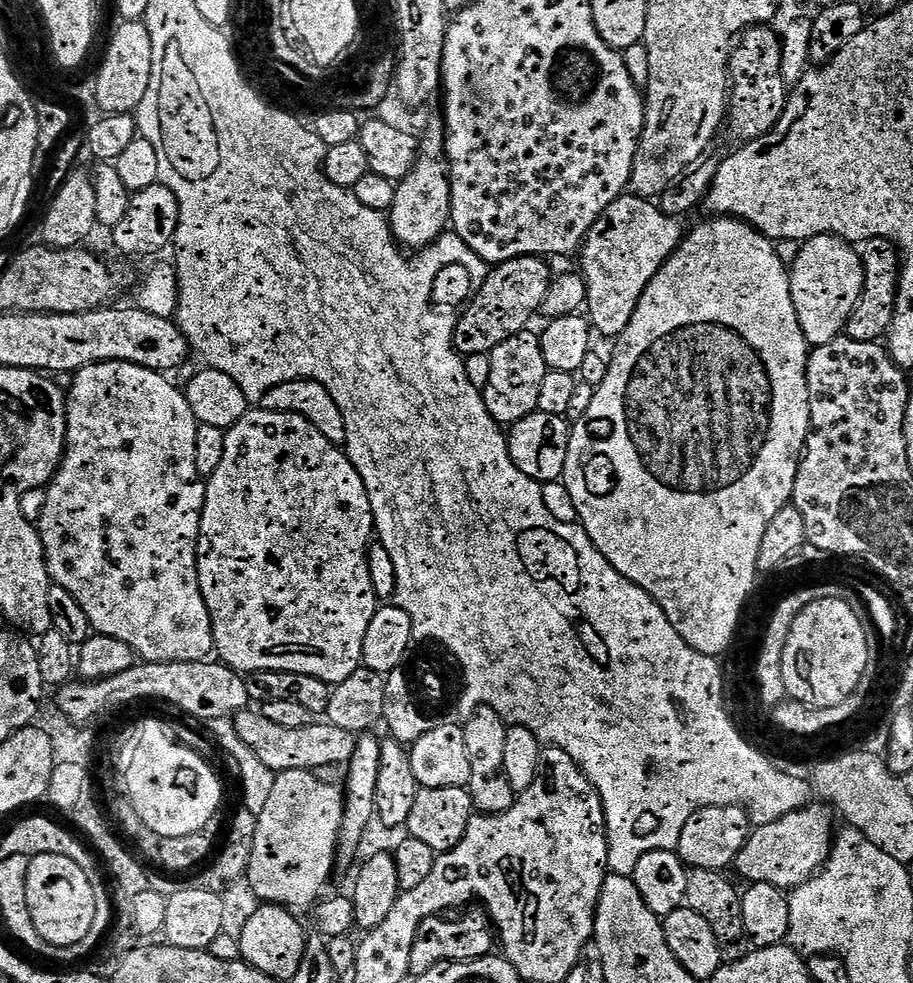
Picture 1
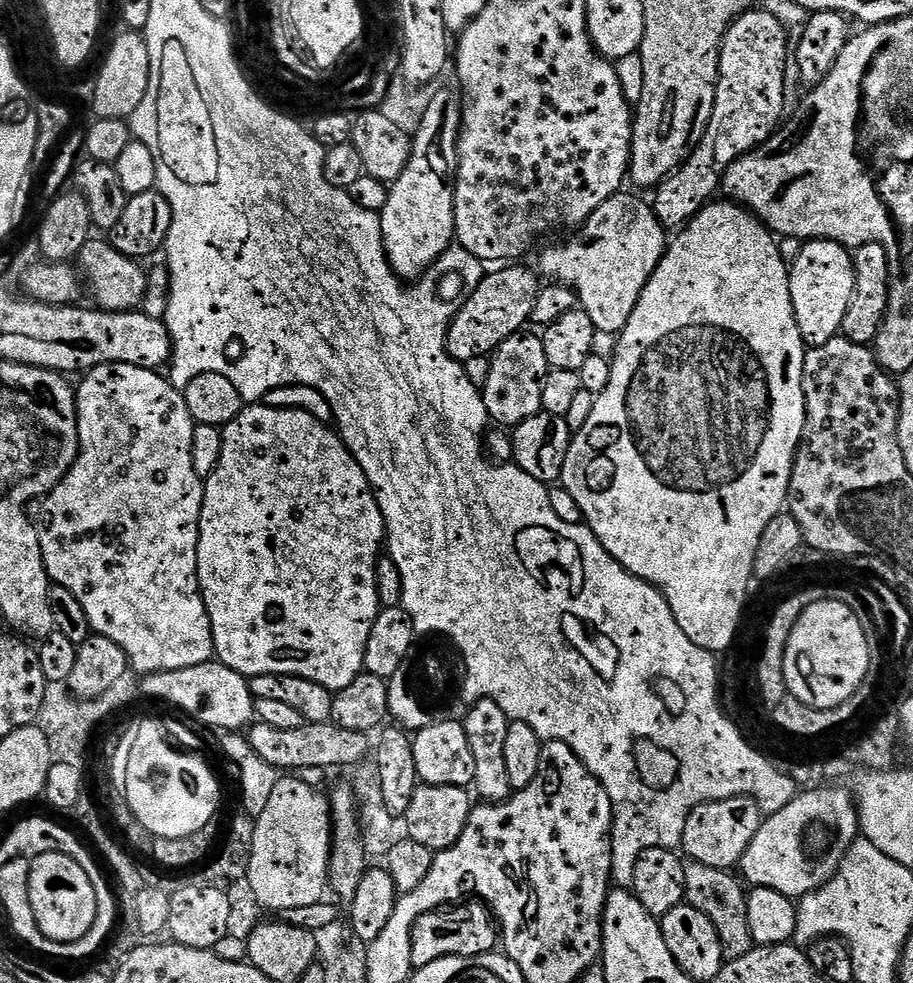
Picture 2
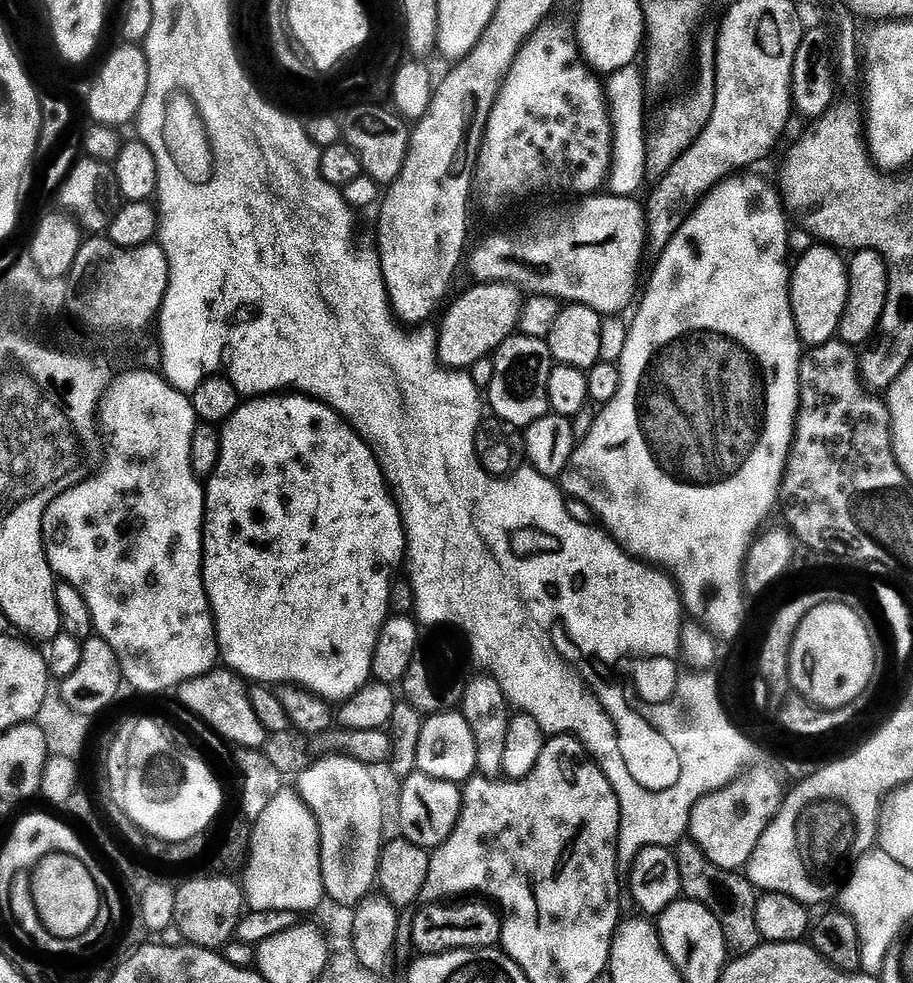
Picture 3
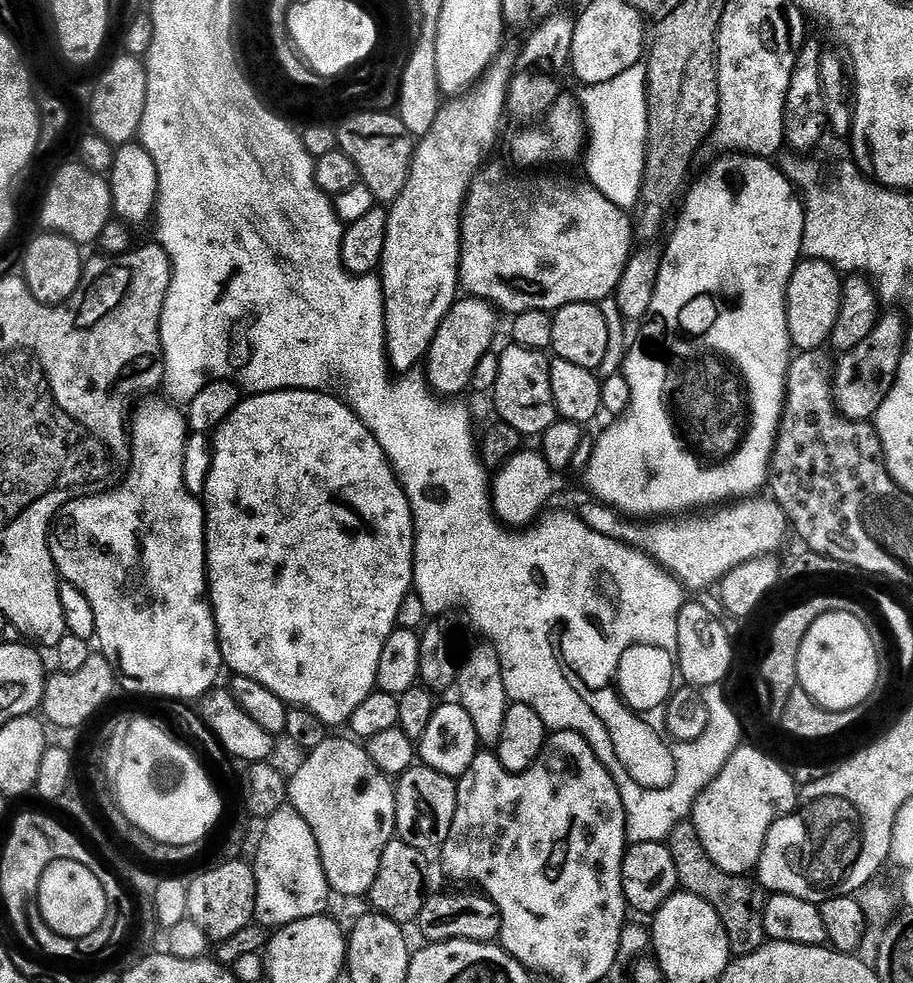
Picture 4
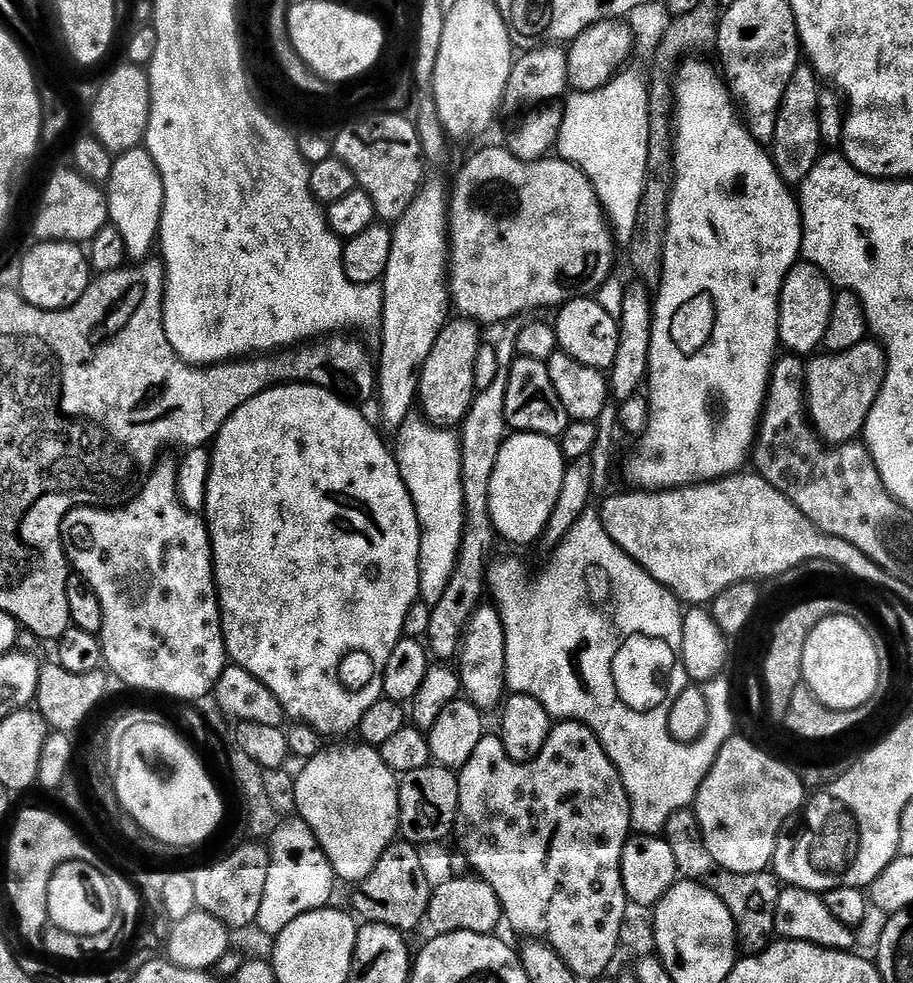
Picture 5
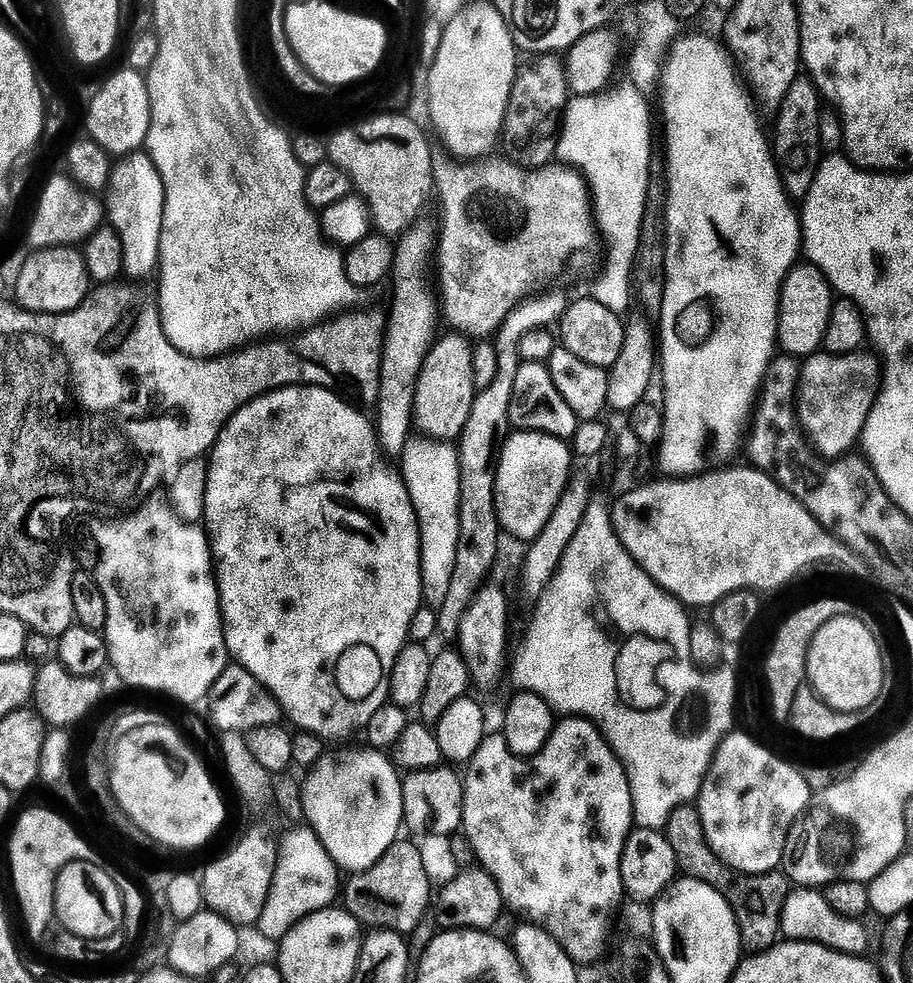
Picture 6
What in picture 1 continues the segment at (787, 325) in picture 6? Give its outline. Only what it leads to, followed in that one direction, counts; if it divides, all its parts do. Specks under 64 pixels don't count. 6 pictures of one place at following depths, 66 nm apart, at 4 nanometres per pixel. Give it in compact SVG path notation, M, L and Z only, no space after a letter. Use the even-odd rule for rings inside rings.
M815 236L799 245L796 261L790 266L792 281L792 301L802 326L802 334L812 348L826 346L845 331L850 314L860 301L864 289L864 264L860 261L859 251L840 236Z

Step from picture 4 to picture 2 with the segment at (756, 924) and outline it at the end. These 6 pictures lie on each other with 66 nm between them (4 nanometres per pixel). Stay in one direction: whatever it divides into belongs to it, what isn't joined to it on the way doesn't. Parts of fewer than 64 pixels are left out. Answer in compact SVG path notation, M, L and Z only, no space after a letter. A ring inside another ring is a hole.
M689 859L684 866L684 899L693 908L702 910L702 914L706 914L710 922L714 922L714 930L718 930L720 944L724 947L725 961L742 958L754 947L750 932L750 917L746 914L748 892L741 877L732 875L736 874L722 868L706 866L693 859Z

